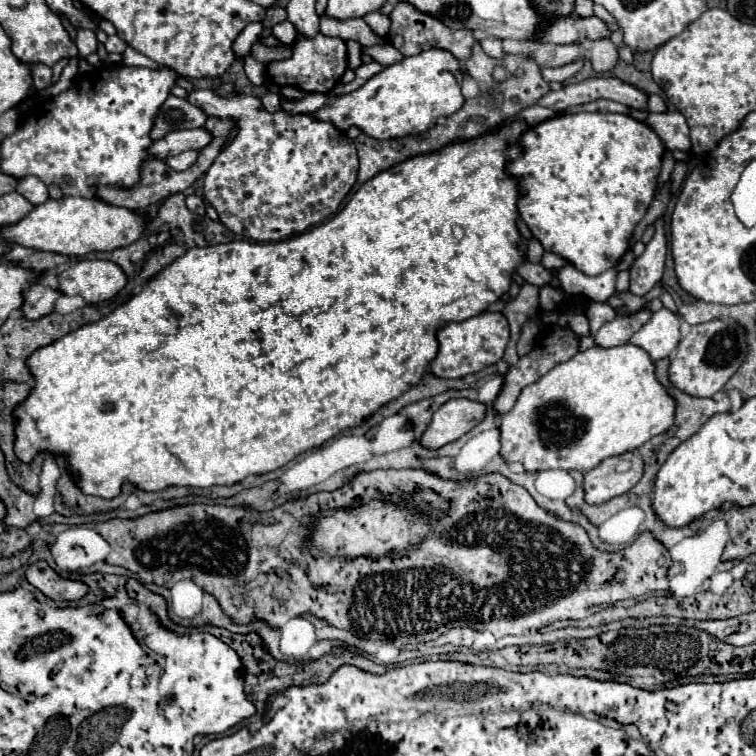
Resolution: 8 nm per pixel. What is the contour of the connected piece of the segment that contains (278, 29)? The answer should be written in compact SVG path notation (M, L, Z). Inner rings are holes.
M285 20L285 22L279 22L279 24L273 26L273 34L275 34L277 38L281 38L283 44L289 44L289 42L293 42L293 38L297 36L297 30L295 30L295 26L293 26L289 20Z

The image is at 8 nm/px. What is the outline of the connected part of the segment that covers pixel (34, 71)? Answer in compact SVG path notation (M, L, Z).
M33 64L33 66L31 66L31 75L33 78L33 85L38 90L48 88L51 85L53 73L52 69L49 68L49 66Z

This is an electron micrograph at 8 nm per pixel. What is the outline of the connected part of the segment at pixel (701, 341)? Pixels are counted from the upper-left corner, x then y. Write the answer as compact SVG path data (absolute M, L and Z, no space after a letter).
M709 320L703 324L691 326L689 334L679 342L677 350L673 352L671 366L669 366L669 378L675 386L685 390L693 396L713 396L715 392L721 392L729 378L739 370L739 366L745 362L749 354L747 344L747 330L739 322L727 322L727 320Z

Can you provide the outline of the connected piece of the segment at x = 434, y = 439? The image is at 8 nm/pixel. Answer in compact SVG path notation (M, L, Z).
M467 398L449 400L433 414L429 428L421 436L421 444L433 450L441 448L473 430L483 418L485 404Z

